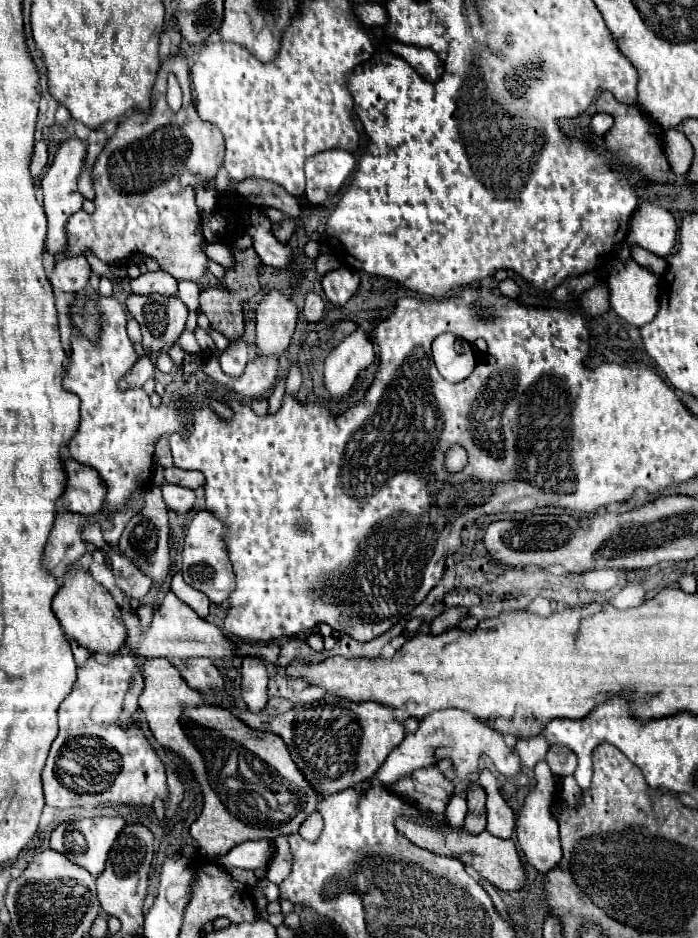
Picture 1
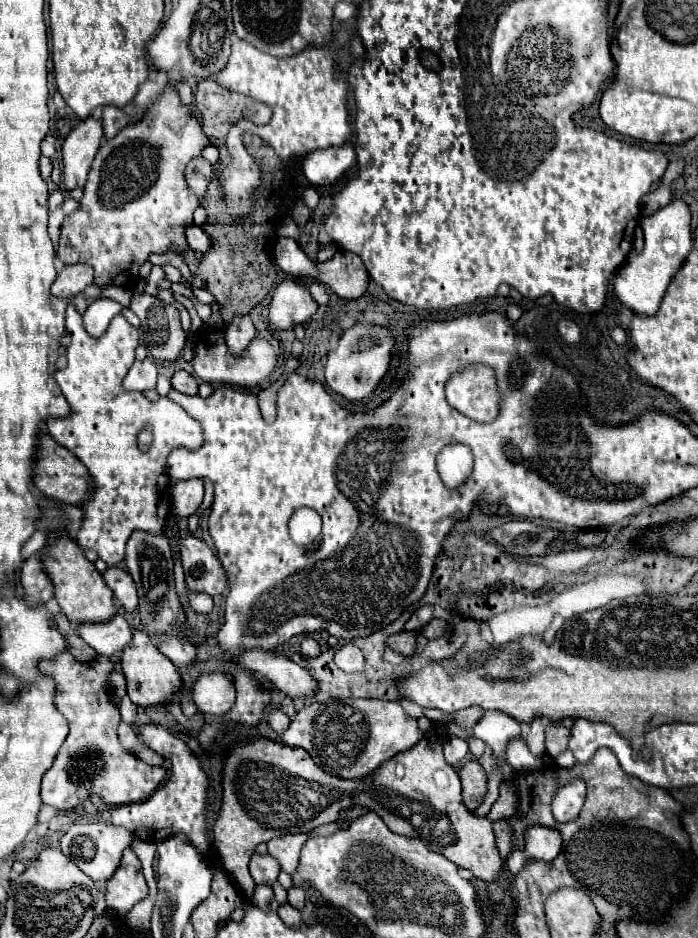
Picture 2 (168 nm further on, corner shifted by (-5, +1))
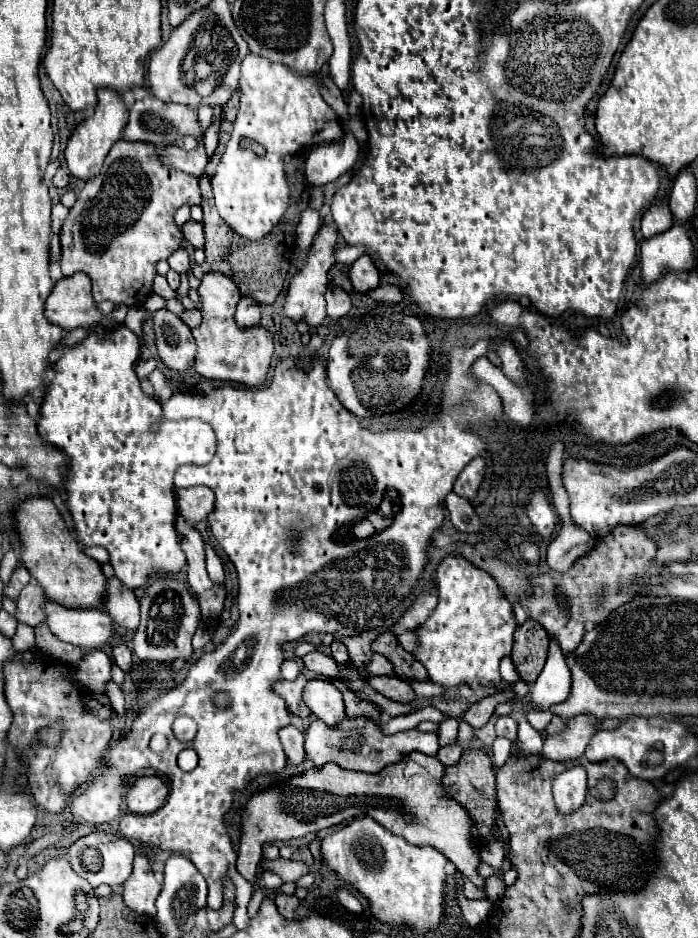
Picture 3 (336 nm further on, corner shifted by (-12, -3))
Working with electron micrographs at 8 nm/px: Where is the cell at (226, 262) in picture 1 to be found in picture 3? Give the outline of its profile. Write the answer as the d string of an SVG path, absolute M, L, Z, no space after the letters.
M188 221L184 227L182 227L182 233L184 233L184 239L194 245L196 249L204 249L204 229L200 223L196 221Z

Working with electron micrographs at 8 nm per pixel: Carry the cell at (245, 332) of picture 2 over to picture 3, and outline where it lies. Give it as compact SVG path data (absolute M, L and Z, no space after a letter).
M242 297L236 309L236 323L240 327L256 327L260 325L260 307L248 297Z

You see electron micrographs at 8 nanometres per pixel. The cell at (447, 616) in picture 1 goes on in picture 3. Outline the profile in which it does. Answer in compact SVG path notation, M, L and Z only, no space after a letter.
M406 631L402 635L398 635L398 643L406 649L406 651L414 651L418 647L418 631Z

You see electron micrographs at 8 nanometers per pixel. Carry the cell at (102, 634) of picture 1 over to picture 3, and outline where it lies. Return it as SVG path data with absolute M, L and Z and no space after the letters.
M34 497L16 509L16 521L22 537L22 563L50 599L64 607L102 607L108 579L104 577L100 563L78 549L56 505L50 499Z

